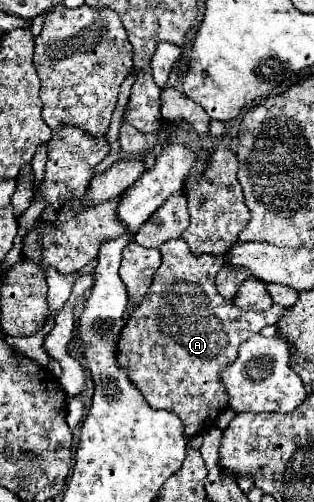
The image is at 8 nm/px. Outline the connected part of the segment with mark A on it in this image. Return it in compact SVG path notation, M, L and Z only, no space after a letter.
M182 238L168 240L160 246L162 264L156 270L148 294L130 312L120 338L120 364L128 370L132 382L140 388L152 408L166 408L176 412L184 422L184 434L194 438L210 430L216 418L228 408L230 396L222 382L222 372L236 360L238 348L244 340L258 334L264 326L276 324L284 316L284 306L274 304L270 310L242 310L234 304L236 298L218 294L214 278L224 264L222 256L192 254Z

